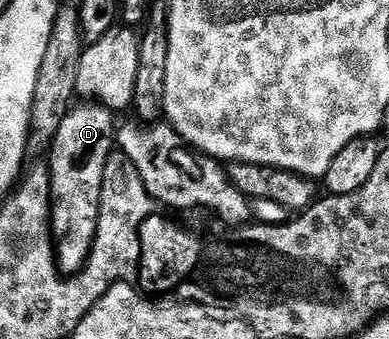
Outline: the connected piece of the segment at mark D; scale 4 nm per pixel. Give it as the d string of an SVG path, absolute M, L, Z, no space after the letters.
M93 101L82 104L74 106L64 118L47 157L53 197L51 230L57 238L55 254L58 268L67 275L80 272L91 252L103 170L116 144L117 123L111 110Z

